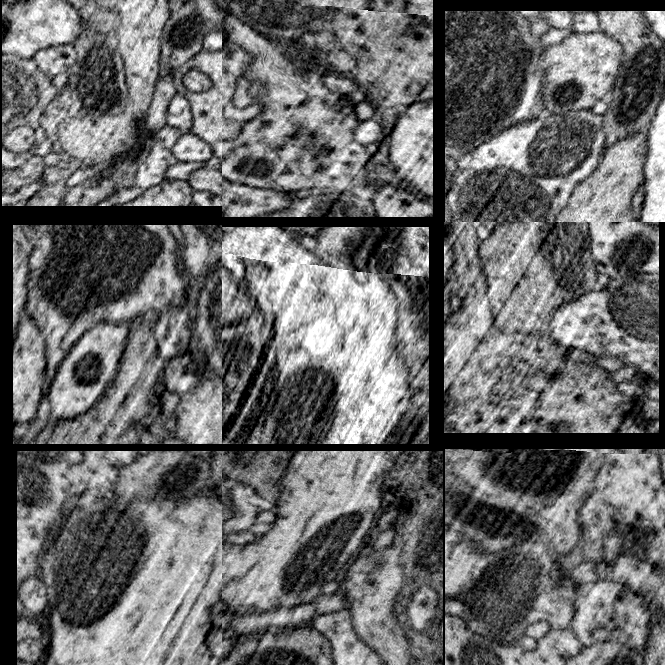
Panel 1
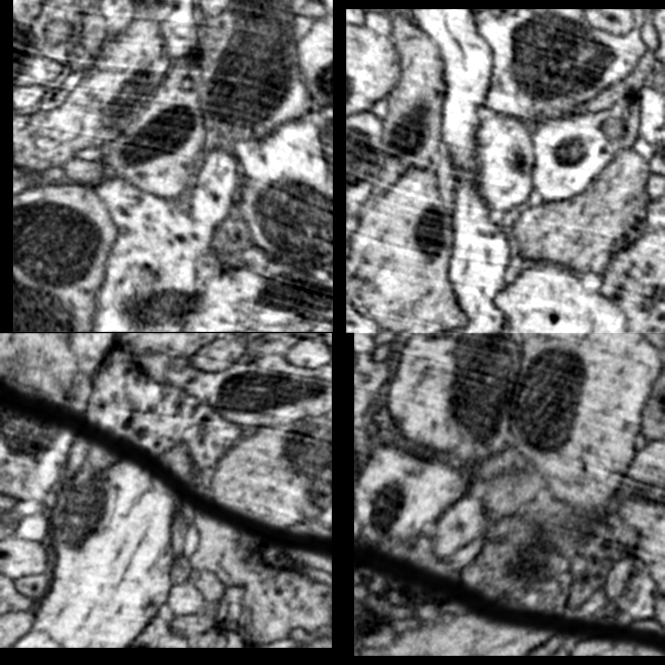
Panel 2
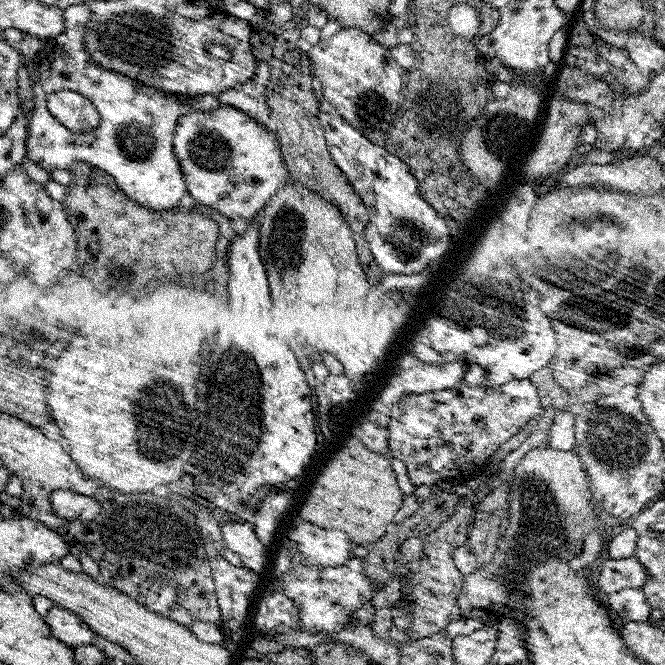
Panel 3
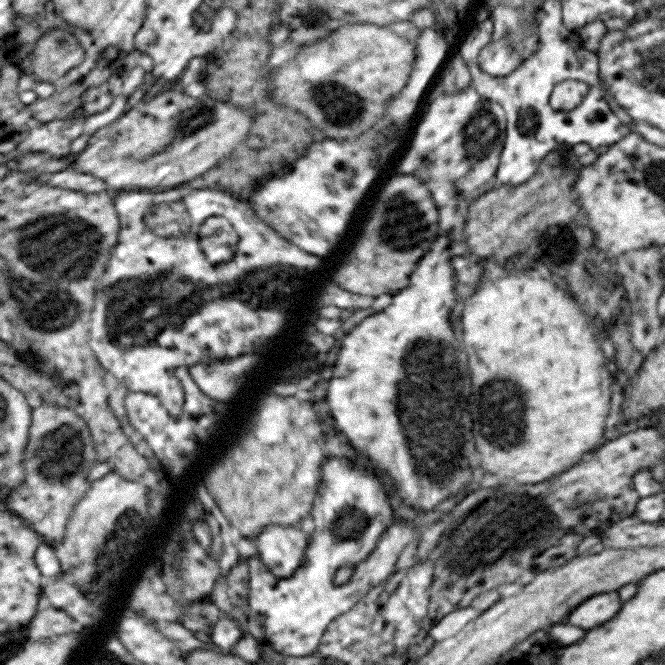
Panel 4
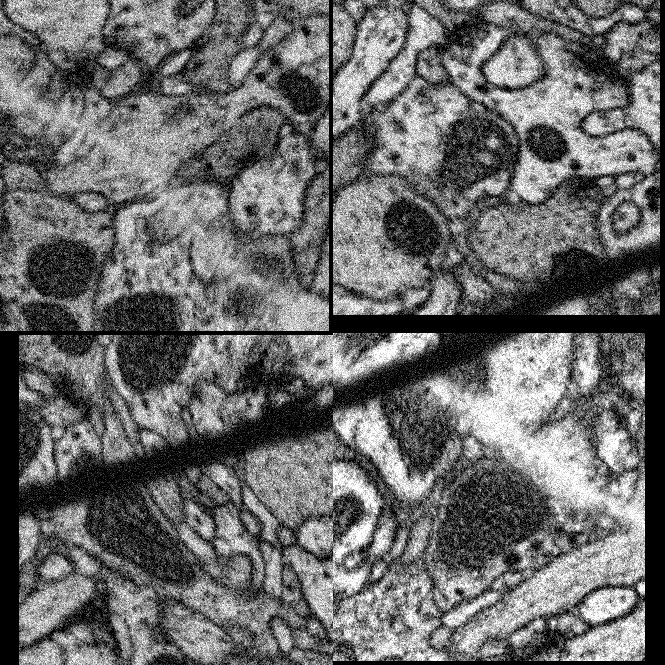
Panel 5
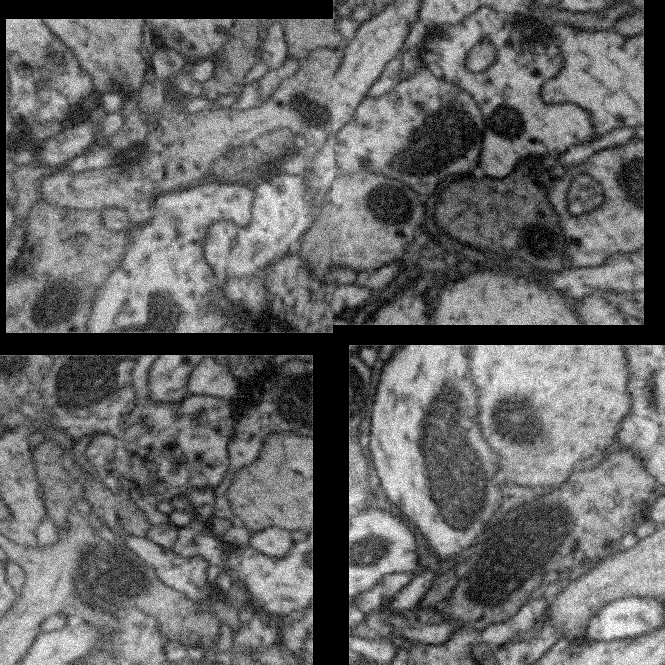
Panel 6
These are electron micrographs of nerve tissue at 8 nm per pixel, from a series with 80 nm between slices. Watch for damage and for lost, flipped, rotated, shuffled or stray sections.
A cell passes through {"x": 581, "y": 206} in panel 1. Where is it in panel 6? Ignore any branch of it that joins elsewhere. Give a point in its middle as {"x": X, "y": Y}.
{"x": 364, "y": 218}

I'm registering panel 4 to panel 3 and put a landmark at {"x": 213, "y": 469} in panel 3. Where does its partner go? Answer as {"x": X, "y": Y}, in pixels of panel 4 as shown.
{"x": 447, "y": 447}

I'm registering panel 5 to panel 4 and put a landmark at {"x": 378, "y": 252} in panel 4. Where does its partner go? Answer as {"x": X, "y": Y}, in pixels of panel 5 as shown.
{"x": 394, "y": 251}

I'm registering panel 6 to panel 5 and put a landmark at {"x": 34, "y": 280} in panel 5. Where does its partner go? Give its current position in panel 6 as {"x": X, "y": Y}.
{"x": 30, "y": 311}

